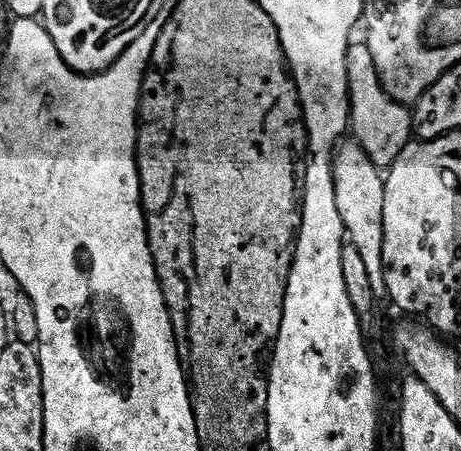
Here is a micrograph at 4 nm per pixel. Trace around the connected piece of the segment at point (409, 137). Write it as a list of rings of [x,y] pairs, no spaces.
[[[355,42],[348,47],[347,90],[351,99],[350,131],[355,132],[354,139],[376,168],[390,169],[395,159],[406,150],[413,140],[413,112],[406,104],[392,99],[383,89],[373,66],[372,54],[366,43]]]

